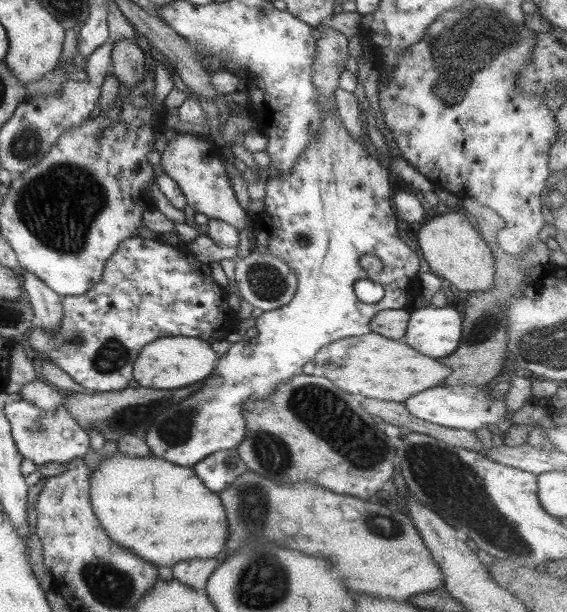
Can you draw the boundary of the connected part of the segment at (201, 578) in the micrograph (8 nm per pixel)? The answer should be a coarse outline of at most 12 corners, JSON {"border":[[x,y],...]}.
{"border":[[220,559],[185,560],[171,566],[173,579],[204,589]]}

